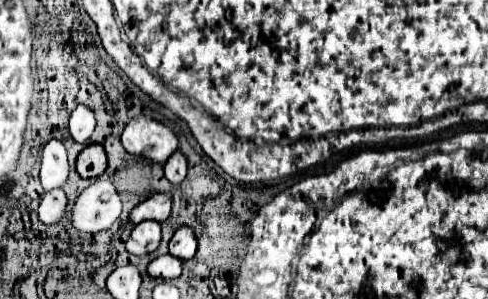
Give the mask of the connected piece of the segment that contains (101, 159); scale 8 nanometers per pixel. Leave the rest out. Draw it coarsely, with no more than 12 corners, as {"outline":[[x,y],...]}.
{"outline":[[87,144],[77,156],[77,174],[97,178],[107,168],[101,144]]}

